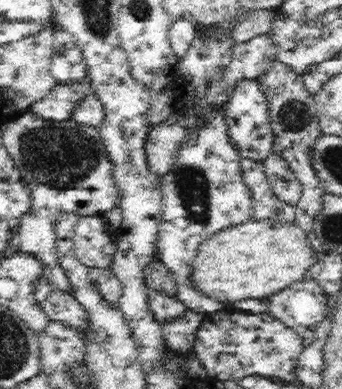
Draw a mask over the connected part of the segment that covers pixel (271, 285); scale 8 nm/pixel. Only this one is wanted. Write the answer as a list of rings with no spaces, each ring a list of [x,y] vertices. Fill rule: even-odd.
[[[250,220],[216,232],[201,243],[191,263],[190,285],[194,290],[198,290],[198,293],[224,304],[231,305],[242,300],[265,300],[291,283],[306,277],[308,270],[317,262],[316,256],[305,232],[297,225],[288,226],[272,220]]]

